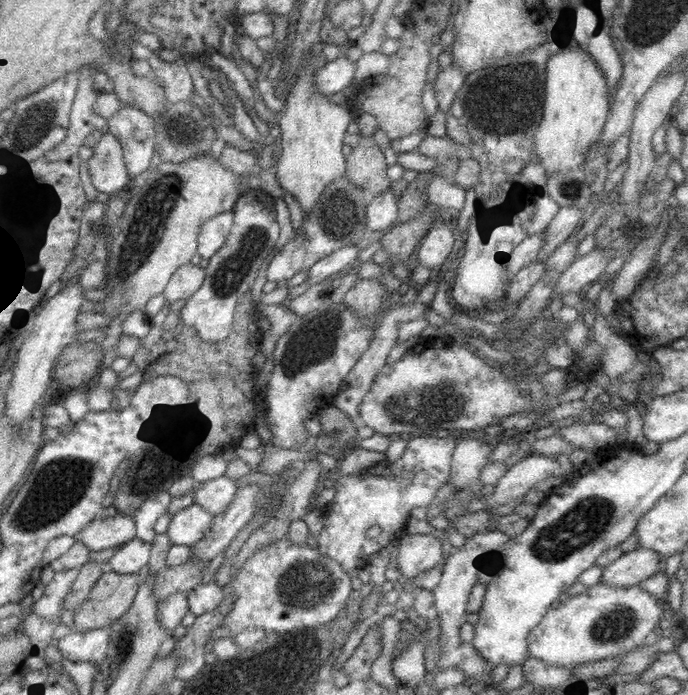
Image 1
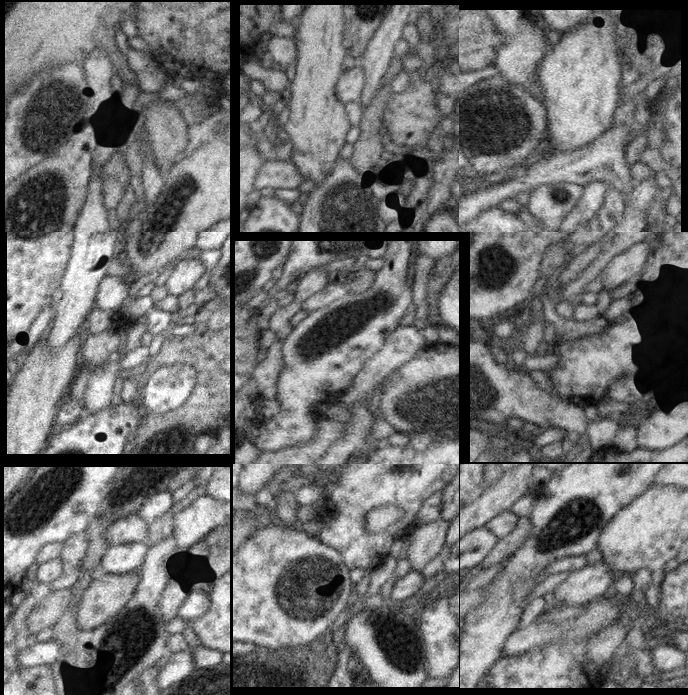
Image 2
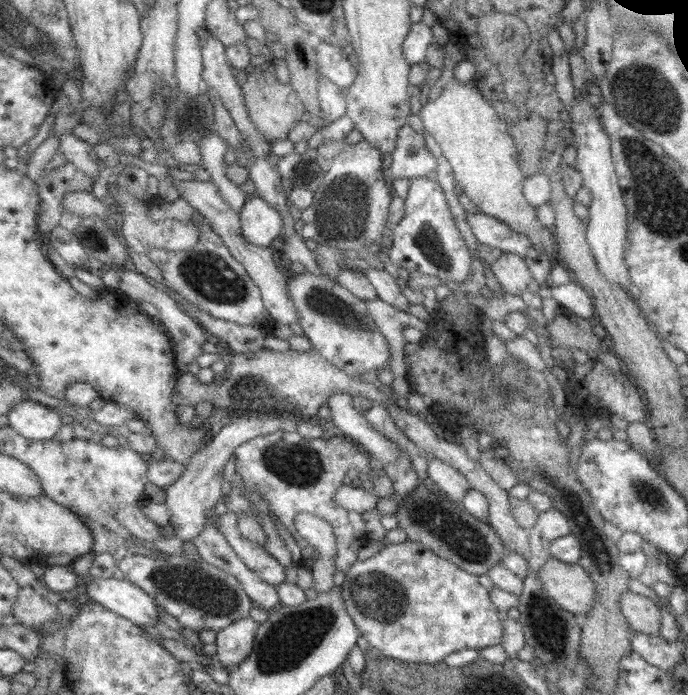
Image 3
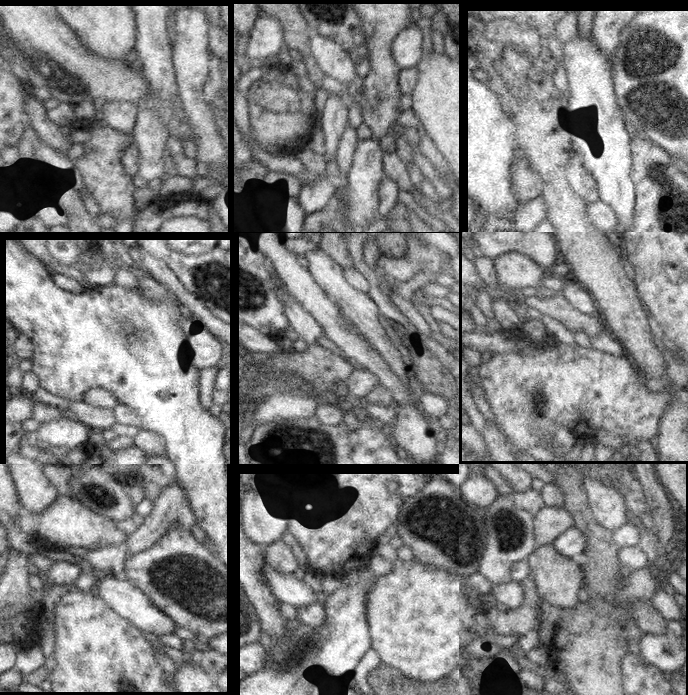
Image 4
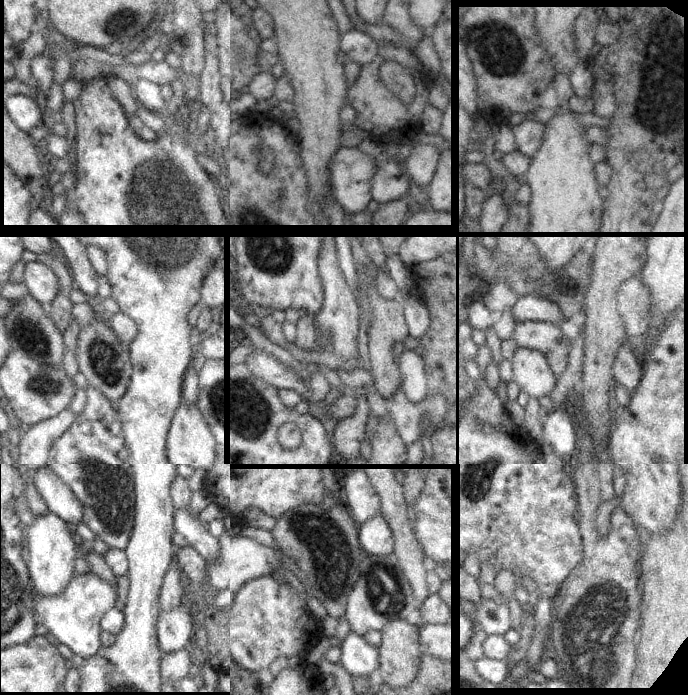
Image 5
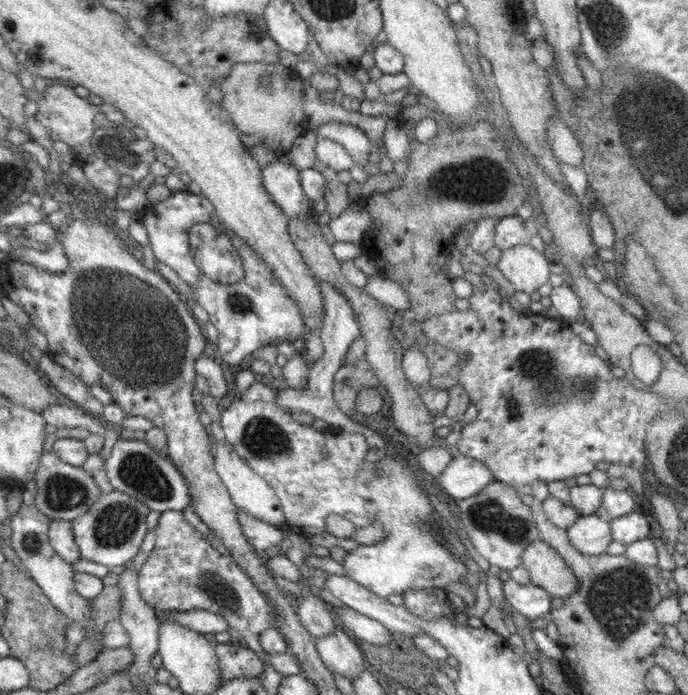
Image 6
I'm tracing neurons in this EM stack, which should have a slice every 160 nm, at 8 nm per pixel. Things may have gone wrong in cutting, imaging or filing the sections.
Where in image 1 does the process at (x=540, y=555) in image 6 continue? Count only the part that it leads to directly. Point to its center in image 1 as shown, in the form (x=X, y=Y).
(x=111, y=598)

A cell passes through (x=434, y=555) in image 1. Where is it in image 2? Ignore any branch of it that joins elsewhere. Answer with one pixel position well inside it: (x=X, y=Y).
(x=427, y=542)

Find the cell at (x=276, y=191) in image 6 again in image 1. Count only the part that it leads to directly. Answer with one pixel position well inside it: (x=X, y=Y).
(x=436, y=248)

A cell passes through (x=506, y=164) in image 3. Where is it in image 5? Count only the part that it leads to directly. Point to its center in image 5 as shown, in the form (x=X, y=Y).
(x=565, y=210)

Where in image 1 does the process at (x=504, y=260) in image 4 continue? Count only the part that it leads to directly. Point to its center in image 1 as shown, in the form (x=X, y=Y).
(x=188, y=279)

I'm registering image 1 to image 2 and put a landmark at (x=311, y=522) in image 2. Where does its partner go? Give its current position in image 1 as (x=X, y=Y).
(x=307, y=527)

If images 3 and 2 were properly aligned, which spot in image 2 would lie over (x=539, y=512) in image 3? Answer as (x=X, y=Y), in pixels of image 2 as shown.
(x=145, y=513)

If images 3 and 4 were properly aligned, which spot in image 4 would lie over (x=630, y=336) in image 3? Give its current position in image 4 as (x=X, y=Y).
(x=635, y=335)

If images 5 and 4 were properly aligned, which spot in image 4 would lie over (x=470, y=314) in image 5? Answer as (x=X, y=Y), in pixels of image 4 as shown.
(x=439, y=258)

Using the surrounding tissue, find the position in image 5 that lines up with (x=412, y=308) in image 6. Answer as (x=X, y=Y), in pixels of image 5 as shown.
(x=423, y=341)

